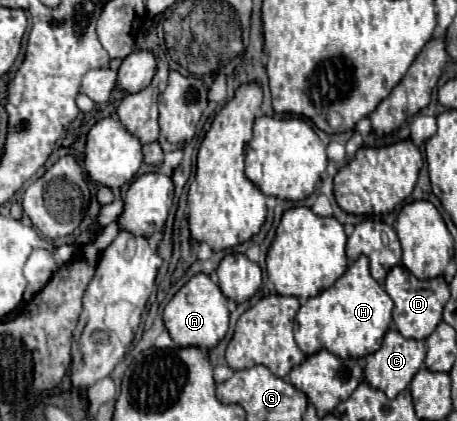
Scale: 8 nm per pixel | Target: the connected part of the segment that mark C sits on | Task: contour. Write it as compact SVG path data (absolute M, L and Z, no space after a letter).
M392 328L386 332L382 346L364 358L364 376L372 388L382 390L388 398L396 398L404 388L408 388L414 374L424 366L424 358L426 358L424 340L412 340L412 338L406 340L398 330Z

